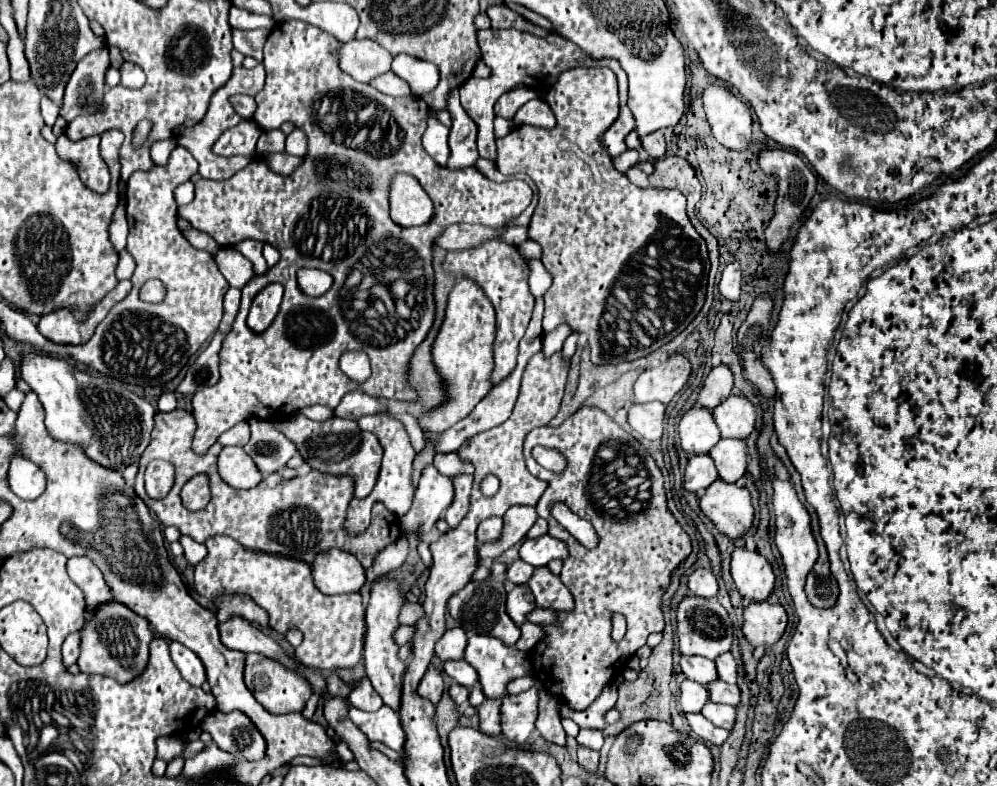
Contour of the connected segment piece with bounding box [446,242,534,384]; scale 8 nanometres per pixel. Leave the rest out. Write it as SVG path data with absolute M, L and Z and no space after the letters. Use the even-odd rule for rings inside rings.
M490 242L464 252L450 252L446 258L446 268L458 278L470 276L474 282L478 282L496 308L496 340L494 340L496 366L492 372L492 384L498 384L500 380L504 380L516 366L518 342L524 336L524 330L532 316L534 298L528 288L528 266L524 261L525 258L514 246L508 246L504 242L498 242L498 244Z

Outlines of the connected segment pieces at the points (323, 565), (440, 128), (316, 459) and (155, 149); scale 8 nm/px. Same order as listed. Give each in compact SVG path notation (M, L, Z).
M336 548L318 554L312 562L312 576L320 592L328 596L360 592L366 584L366 570L356 556Z
M430 110L426 132L424 132L424 148L426 152L440 164L444 166L450 148L448 148L448 128L436 118L436 110Z
M294 414L284 422L276 422L276 428L284 432L296 446L302 458L320 472L328 474L348 474L356 482L356 498L366 498L376 486L382 462L382 446L372 432L360 430L358 422L332 418L328 422L314 422L304 414Z
M162 140L162 142L156 142L152 146L152 160L158 164L158 166L164 166L164 162L168 162L170 158L170 152L176 148L176 140Z

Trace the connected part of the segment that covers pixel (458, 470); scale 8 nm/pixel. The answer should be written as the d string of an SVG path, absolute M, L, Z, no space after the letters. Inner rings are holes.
M450 452L450 454L436 454L434 466L438 468L440 474L446 474L446 476L472 474L472 472L474 472L474 466L472 466L470 462L462 462L456 452Z

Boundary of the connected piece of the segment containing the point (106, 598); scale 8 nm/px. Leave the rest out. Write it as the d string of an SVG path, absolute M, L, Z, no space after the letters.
M86 556L70 558L68 574L86 596L86 610L84 610L86 622L88 622L88 618L92 618L92 614L98 610L98 606L114 602L114 594L112 594L110 586L104 582L102 572L92 564L90 558L86 558Z

